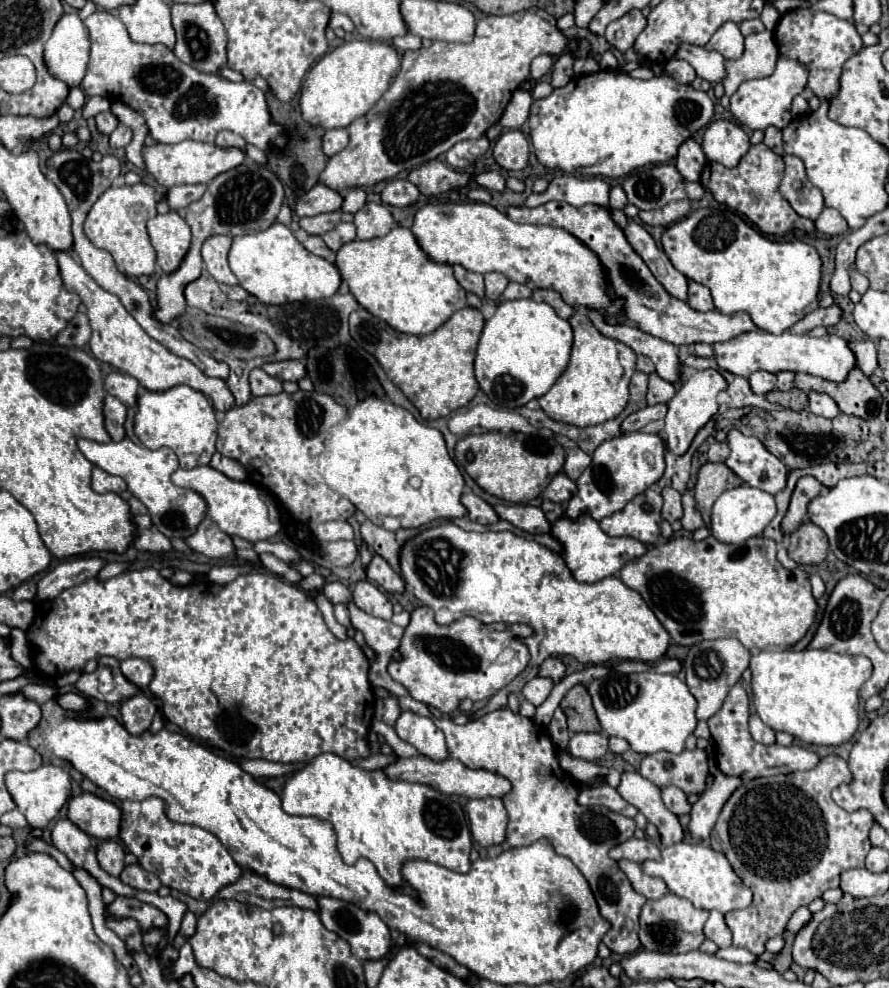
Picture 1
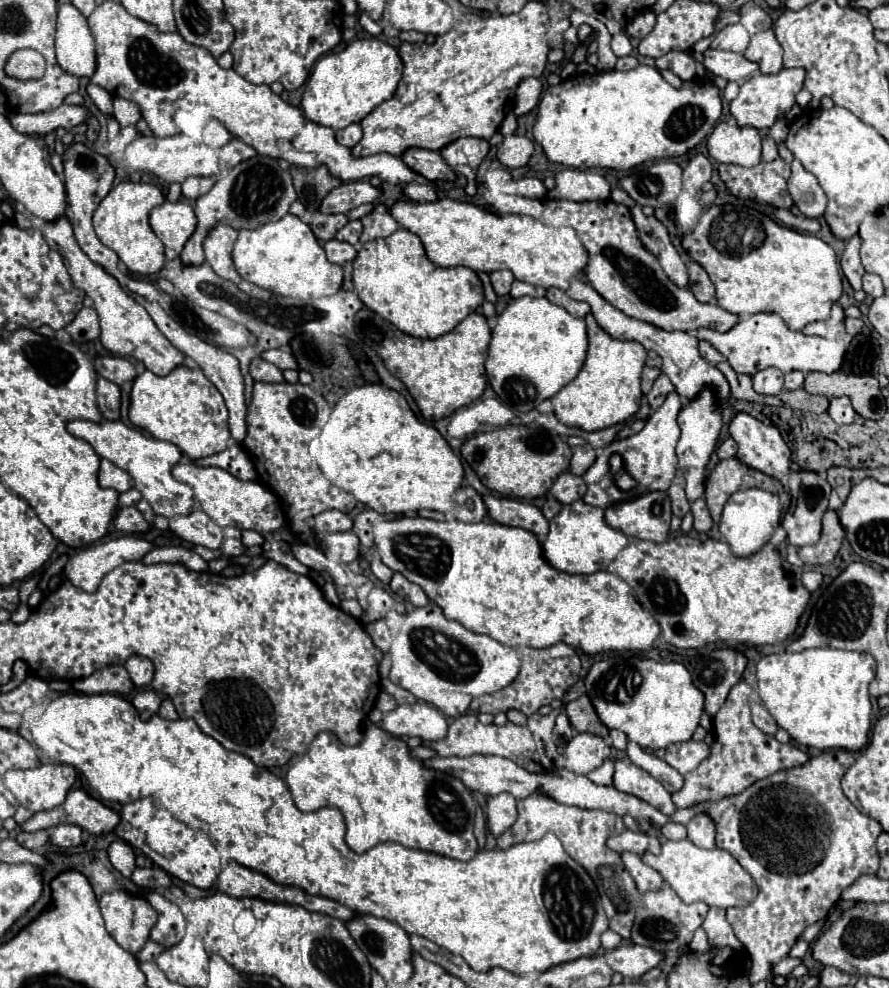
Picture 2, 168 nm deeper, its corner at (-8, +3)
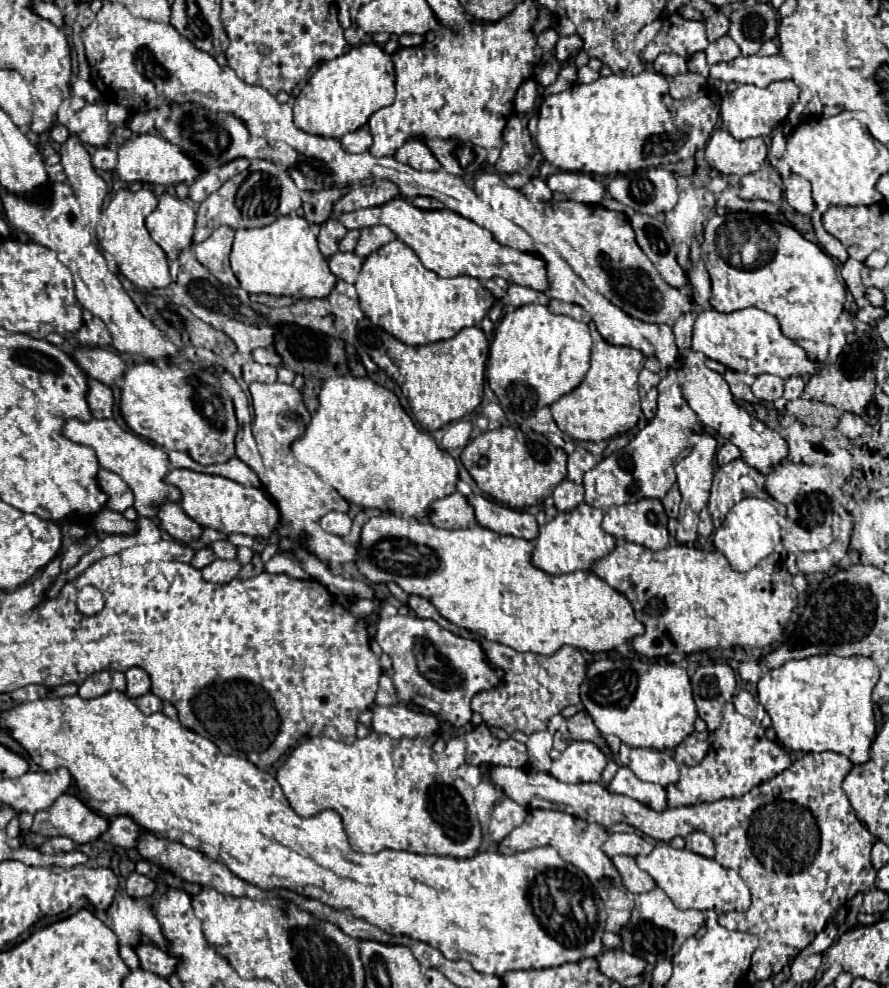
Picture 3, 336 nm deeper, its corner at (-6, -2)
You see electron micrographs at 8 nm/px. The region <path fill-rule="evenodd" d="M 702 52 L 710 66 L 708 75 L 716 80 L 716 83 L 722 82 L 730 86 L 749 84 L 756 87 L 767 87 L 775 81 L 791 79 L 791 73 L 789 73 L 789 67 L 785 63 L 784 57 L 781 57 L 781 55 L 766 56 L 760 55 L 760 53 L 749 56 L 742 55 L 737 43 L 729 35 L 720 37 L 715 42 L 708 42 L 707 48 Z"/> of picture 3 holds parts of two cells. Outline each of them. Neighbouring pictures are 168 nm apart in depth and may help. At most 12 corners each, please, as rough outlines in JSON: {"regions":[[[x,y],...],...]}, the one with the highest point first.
{"regions":[[[729,35],[708,42],[702,52],[709,66],[742,55]],[[781,55],[710,66],[716,83],[767,87],[791,79]]]}

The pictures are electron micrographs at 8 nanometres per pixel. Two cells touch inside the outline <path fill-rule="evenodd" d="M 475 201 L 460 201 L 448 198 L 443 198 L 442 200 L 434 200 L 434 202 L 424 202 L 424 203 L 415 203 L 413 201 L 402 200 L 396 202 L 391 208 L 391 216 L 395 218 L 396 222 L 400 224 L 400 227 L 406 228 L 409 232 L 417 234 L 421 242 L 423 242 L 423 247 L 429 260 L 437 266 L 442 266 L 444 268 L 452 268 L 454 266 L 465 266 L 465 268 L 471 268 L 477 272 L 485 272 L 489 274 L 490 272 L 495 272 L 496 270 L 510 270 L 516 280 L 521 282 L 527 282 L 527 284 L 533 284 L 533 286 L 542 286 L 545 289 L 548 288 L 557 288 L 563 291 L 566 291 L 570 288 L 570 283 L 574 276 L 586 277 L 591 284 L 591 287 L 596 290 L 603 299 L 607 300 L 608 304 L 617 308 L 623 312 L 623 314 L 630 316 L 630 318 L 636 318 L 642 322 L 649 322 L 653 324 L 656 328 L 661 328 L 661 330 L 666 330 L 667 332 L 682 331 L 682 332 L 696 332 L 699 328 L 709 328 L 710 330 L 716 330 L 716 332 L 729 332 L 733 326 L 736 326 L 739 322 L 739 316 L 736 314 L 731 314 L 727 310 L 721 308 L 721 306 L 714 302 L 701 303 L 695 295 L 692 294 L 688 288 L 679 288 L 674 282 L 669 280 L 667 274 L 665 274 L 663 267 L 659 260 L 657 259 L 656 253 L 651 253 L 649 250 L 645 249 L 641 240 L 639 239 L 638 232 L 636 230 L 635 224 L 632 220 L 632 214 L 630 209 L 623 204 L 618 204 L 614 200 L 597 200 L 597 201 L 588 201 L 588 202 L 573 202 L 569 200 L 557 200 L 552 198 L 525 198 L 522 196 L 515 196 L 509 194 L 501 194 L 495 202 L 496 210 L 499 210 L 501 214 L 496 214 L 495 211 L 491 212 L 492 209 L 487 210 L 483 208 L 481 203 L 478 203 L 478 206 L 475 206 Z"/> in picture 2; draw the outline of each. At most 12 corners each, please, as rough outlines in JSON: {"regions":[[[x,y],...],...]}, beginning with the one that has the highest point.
{"regions":[[[501,194],[501,214],[570,226],[608,304],[667,332],[739,322],[669,280],[630,209]],[[449,197],[390,212],[437,266],[563,291],[573,228]]]}

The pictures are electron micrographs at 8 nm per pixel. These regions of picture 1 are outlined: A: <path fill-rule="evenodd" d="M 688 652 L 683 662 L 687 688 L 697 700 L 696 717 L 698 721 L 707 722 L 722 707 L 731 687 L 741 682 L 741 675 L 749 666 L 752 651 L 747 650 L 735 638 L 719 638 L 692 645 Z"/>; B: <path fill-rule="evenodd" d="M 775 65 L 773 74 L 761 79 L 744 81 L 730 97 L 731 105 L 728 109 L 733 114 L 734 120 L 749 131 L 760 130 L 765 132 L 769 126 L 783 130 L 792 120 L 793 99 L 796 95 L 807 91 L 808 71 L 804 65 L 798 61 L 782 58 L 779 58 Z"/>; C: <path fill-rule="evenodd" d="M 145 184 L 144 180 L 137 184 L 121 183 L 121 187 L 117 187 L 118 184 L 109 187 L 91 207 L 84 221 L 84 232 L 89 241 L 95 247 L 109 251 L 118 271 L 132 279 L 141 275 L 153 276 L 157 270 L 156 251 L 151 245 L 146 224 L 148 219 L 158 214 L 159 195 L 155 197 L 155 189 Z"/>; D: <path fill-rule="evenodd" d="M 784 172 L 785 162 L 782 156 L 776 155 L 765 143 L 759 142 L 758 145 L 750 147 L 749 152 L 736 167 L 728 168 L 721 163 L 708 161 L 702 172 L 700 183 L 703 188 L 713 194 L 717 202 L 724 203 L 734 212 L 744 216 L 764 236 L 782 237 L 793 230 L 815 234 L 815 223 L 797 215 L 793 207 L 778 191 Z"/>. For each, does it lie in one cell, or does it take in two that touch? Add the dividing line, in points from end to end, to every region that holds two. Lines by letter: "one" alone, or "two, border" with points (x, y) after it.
A: one
B: one
C: one
D: one

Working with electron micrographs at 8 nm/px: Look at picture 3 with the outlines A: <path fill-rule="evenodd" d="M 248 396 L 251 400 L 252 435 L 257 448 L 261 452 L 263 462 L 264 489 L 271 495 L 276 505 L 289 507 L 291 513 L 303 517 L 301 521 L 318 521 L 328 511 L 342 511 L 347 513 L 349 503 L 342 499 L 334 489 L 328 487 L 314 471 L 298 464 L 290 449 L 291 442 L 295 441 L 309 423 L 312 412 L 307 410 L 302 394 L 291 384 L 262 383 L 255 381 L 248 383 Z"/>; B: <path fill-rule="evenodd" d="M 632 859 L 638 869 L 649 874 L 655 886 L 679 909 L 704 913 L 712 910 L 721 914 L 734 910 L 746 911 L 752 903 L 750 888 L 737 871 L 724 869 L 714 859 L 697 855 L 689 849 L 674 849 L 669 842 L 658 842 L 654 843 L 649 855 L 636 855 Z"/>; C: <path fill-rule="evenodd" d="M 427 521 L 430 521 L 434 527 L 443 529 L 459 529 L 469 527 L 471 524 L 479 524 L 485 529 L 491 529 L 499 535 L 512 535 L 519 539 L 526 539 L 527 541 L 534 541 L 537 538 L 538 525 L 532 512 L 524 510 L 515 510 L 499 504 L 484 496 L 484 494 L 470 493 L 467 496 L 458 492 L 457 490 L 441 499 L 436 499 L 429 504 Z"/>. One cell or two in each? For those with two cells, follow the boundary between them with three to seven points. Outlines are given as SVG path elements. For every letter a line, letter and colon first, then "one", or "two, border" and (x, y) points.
A: one
B: one
C: two, border (466, 496), (472, 510), (476, 523)

